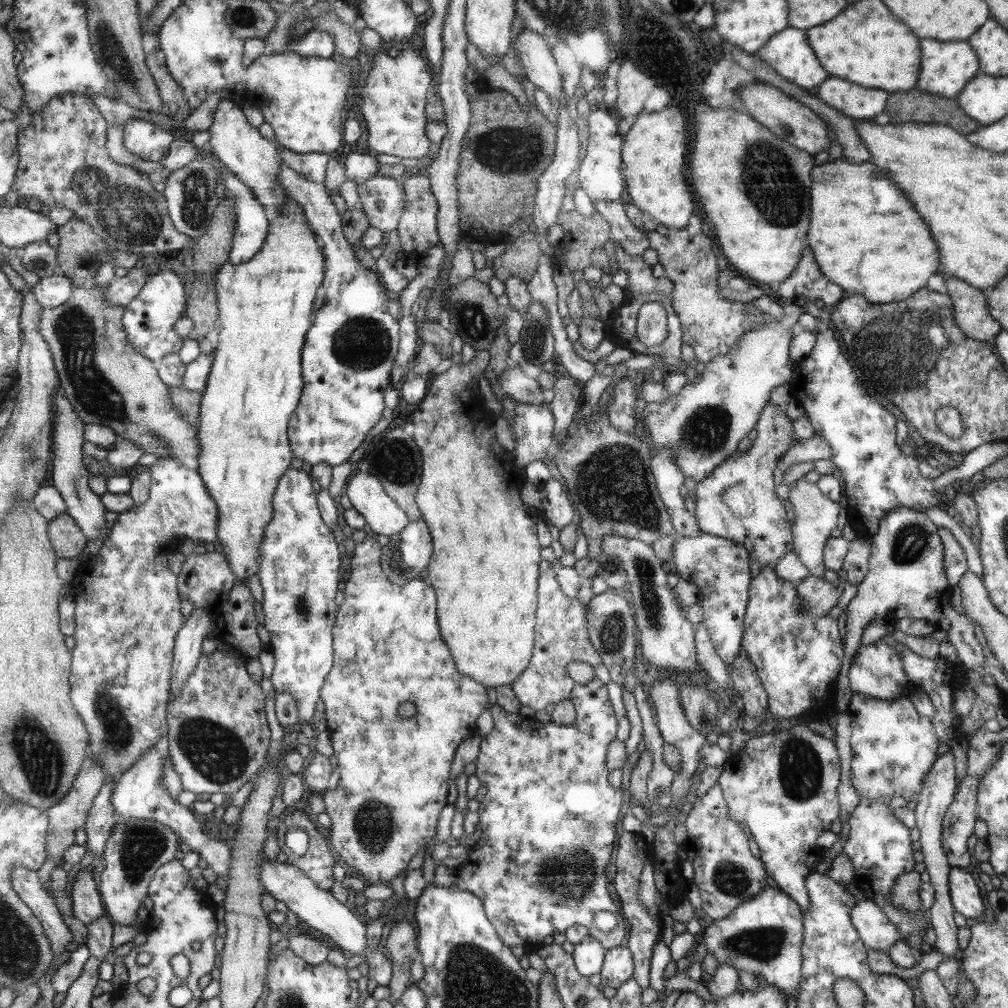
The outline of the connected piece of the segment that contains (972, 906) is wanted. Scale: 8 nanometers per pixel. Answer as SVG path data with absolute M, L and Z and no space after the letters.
M951 867L948 874L948 893L954 912L975 919L983 913L983 902L973 878L966 871Z

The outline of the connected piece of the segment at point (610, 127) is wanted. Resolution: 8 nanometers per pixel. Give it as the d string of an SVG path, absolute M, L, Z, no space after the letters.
M600 106L592 109L587 117L588 137L587 147L585 148L585 157L578 166L578 188L582 189L589 199L597 201L619 201L623 185L621 173L621 144L622 137L617 134L616 114Z

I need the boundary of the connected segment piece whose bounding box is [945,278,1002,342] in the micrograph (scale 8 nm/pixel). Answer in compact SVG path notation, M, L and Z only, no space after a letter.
M947 278L945 288L952 299L952 315L960 331L975 340L992 341L1002 328L989 316L985 292L957 278Z

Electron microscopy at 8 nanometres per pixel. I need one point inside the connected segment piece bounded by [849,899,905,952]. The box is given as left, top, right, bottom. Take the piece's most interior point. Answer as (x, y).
(877, 933)

